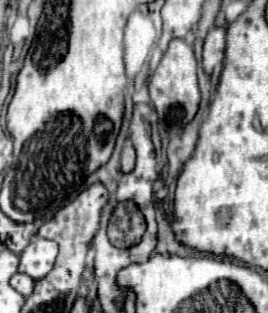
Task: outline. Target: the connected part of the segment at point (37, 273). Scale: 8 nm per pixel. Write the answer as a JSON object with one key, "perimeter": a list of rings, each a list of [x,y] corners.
{"perimeter":[[[37,237],[21,253],[19,271],[37,281],[53,269],[55,257],[57,257],[57,243],[43,239],[43,237]]]}

